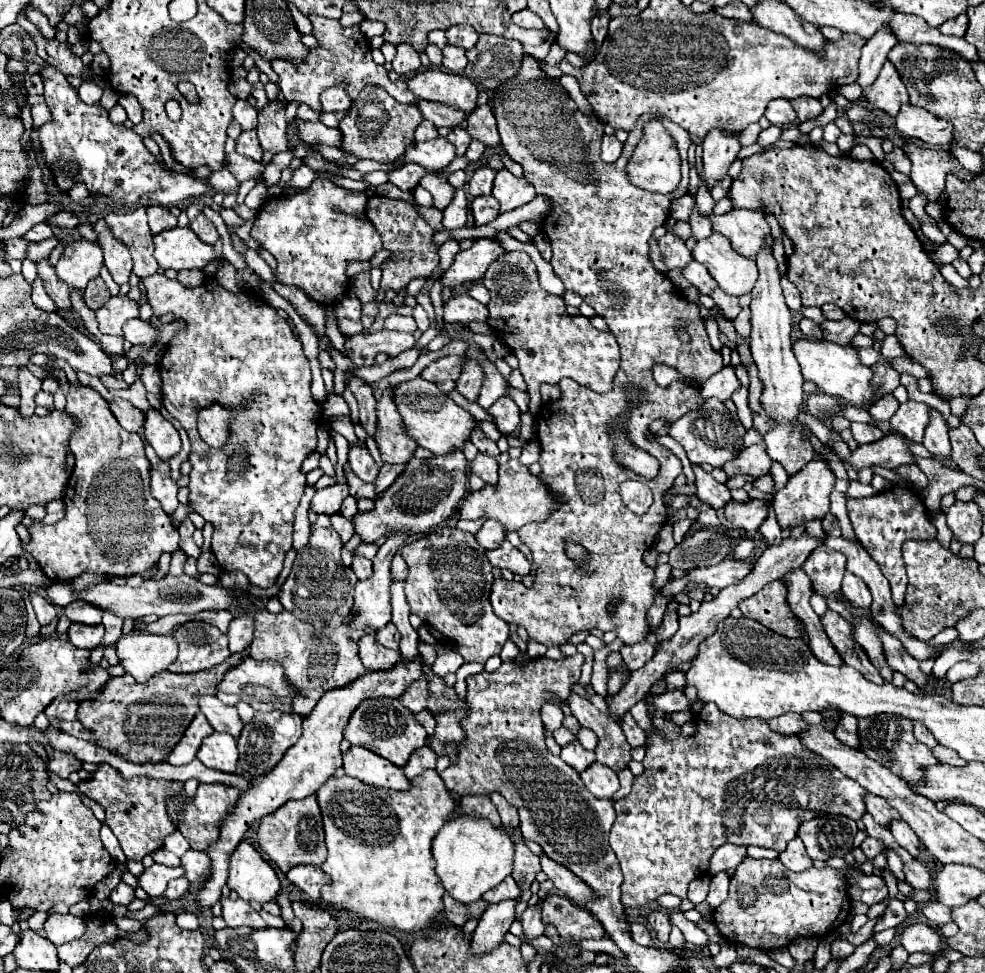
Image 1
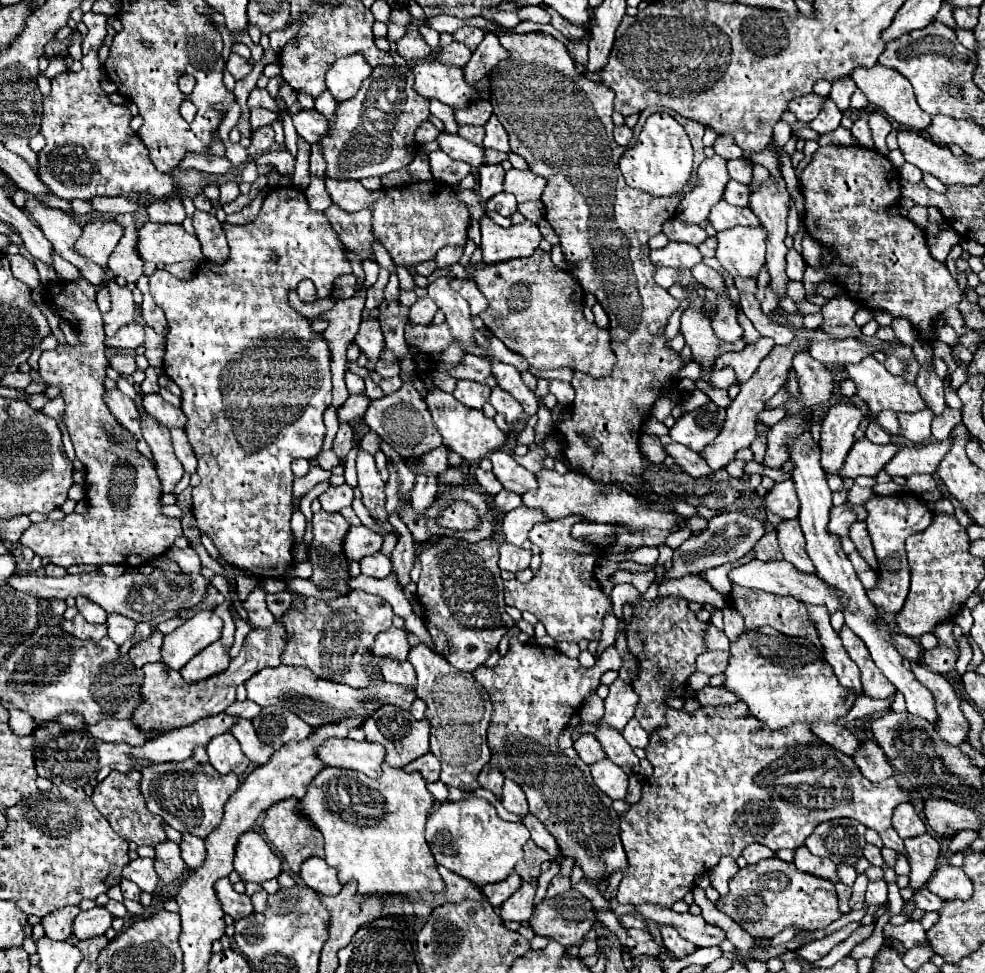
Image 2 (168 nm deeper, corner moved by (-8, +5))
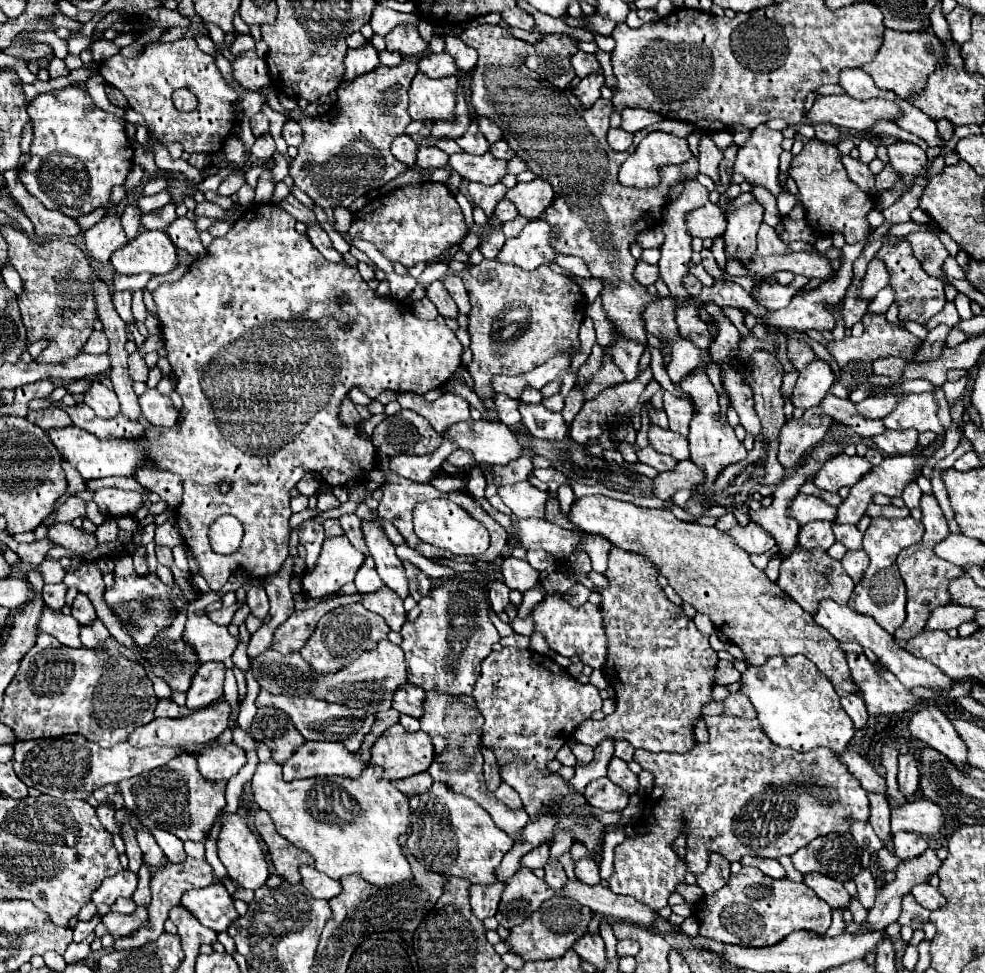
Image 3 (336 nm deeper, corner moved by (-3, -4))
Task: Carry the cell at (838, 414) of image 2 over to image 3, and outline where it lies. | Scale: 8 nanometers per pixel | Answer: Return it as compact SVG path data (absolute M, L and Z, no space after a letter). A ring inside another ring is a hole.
M895 395L887 397L867 397L861 403L855 403L857 411L865 419L883 419L891 413L891 407L895 407Z

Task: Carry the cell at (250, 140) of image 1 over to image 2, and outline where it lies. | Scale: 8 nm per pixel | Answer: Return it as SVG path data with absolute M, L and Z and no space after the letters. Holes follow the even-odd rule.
M264 126L264 128L260 128L260 130L254 130L254 134L252 134L252 144L248 146L250 158L256 158L256 156L260 156L262 152L270 150L272 144L274 144L274 128L272 128L272 126Z

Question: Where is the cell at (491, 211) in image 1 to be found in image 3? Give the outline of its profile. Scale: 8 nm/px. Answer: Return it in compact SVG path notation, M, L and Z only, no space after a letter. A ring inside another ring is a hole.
M507 199L499 201L497 207L495 207L495 213L493 213L493 217L495 217L499 223L507 223L507 221L511 221L515 215L517 215L515 205L513 205L511 201L507 201Z

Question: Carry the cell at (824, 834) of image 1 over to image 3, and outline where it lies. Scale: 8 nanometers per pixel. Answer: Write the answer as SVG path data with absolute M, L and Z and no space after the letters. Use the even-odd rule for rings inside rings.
M851 833L843 835L823 835L801 847L791 855L795 869L803 875L819 871L835 881L849 881L861 871L861 853L863 849L855 843Z

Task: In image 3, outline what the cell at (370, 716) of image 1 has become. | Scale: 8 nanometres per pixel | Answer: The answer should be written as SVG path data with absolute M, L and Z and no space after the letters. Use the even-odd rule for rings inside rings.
M399 723L383 731L371 747L371 763L383 767L383 775L391 781L427 771L431 759L431 737L423 731L407 733Z

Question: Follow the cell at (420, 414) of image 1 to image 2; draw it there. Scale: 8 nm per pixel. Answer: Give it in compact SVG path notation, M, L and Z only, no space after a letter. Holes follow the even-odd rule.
M426 378L426 384L428 384L428 394L426 394L426 404L428 404L428 410L432 412L432 420L434 420L434 426L438 428L438 432L442 434L444 438L444 444L450 446L454 452L458 452L464 460L468 462L474 462L474 460L480 460L484 456L488 456L492 450L498 450L500 446L506 444L508 440L508 434L502 432L494 418L486 418L482 410L474 410L474 408L466 408L462 406L460 402L456 402L456 398L452 394L446 394L442 390L438 390L430 378Z

